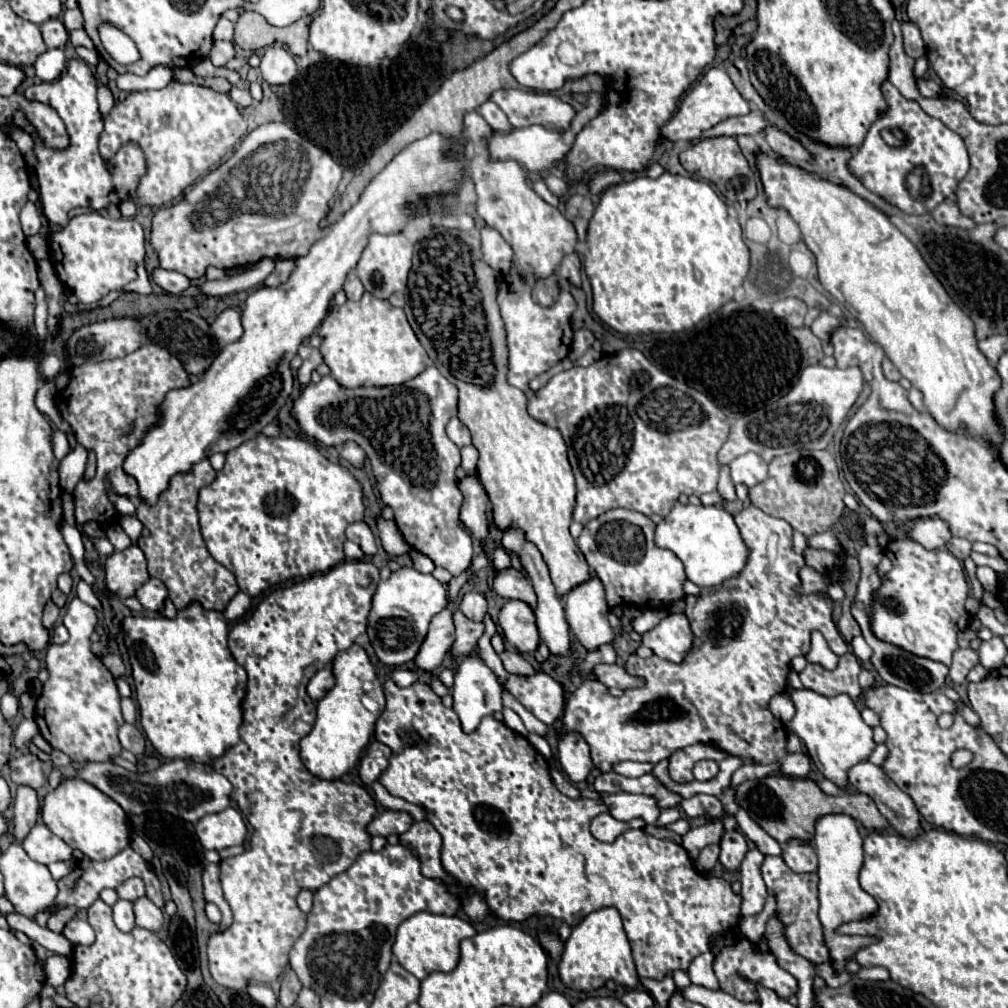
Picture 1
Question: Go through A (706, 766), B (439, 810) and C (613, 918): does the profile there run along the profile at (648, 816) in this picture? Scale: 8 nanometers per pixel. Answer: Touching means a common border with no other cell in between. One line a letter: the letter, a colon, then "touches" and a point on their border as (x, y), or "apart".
A: apart
B: touches (605, 805)
C: apart

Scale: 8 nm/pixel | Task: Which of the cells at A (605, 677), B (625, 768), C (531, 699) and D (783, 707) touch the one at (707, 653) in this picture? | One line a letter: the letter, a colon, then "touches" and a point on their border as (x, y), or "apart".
A: touches (632, 675)
B: touches (631, 760)
C: touches (564, 707)
D: touches (771, 710)

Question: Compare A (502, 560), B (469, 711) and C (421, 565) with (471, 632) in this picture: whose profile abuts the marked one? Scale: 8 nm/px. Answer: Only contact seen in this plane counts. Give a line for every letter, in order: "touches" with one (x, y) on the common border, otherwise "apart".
A: apart
B: touches (471, 653)
C: apart

